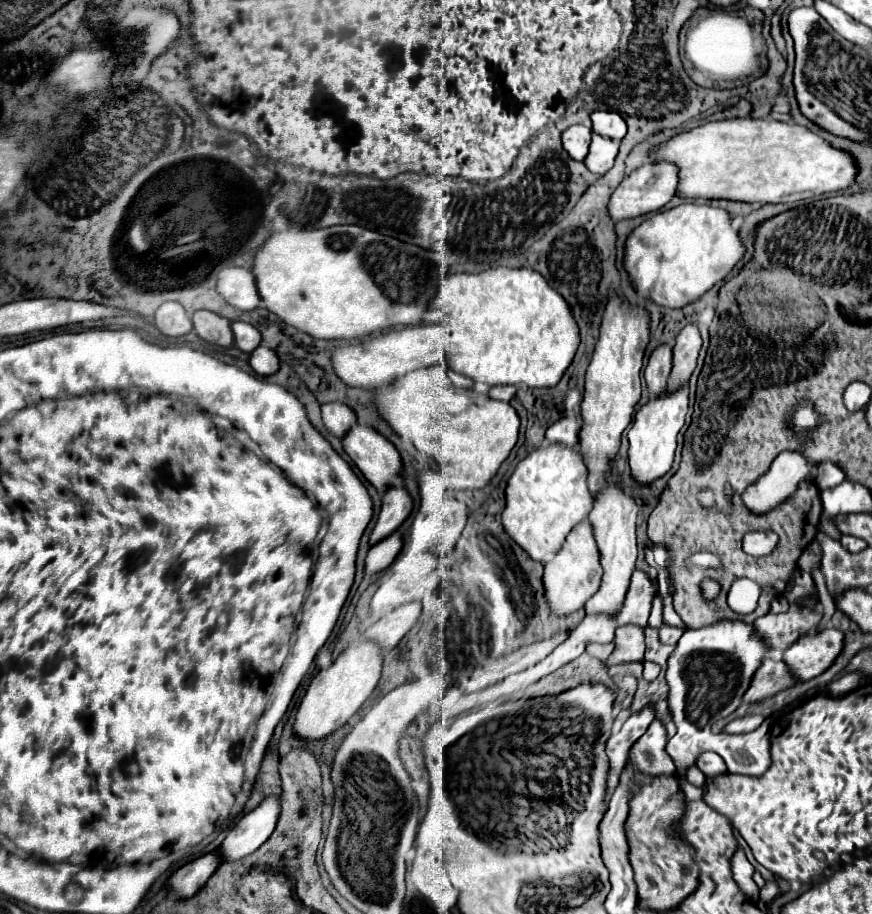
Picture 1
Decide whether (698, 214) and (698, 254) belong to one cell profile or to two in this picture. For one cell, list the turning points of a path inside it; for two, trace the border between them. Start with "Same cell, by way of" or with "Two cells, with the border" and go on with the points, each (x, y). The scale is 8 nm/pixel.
Same cell, by way of (700, 234)

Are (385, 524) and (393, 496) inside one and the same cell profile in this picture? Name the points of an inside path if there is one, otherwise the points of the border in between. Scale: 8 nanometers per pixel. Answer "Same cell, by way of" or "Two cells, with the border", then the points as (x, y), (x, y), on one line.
Same cell, by way of (387, 525), (396, 517)

